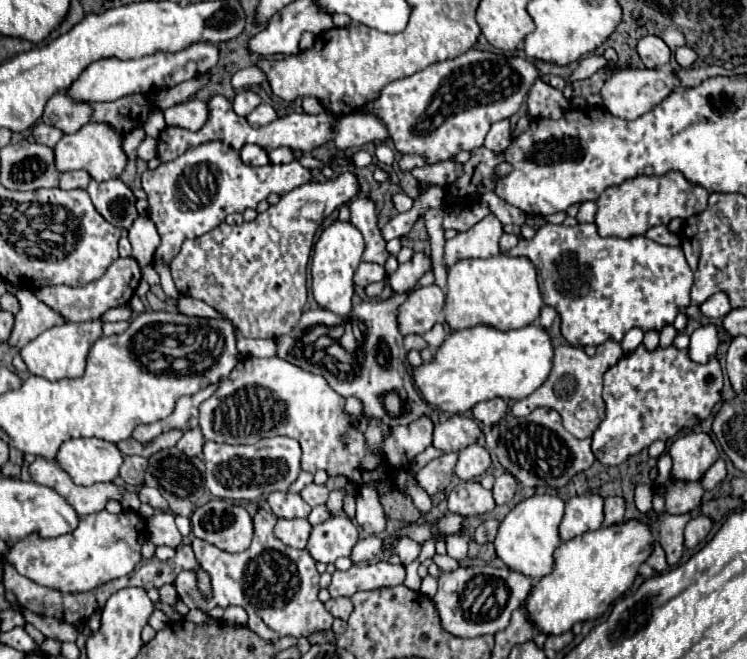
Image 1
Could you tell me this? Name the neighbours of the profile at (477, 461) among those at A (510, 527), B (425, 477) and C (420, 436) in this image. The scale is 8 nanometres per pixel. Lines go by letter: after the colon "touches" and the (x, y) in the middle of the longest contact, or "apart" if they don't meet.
A: apart
B: touches (456, 462)
C: apart

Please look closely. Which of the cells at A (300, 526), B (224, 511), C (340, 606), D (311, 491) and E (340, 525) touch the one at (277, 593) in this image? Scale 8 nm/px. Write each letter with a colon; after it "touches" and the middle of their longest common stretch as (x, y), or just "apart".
A: touches (281, 540)
B: touches (225, 550)
C: touches (328, 611)
D: apart
E: touches (310, 554)

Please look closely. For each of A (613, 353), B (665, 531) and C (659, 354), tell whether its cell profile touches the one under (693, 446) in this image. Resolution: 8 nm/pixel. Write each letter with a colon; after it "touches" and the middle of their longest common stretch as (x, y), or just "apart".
A: apart
B: apart
C: touches (684, 432)

